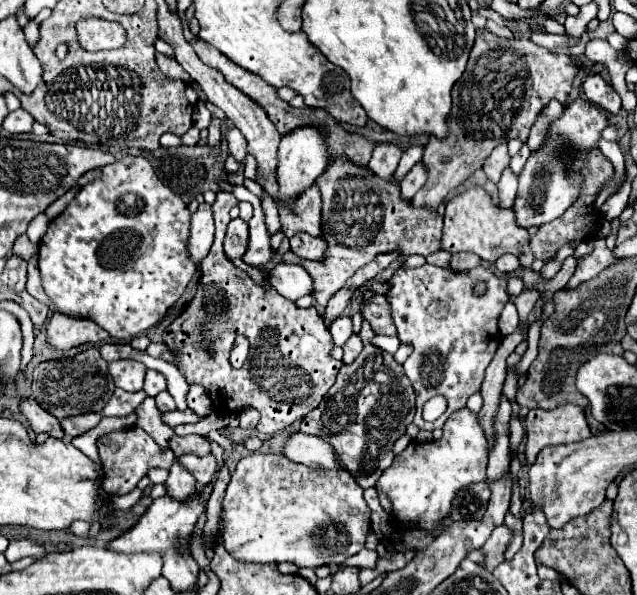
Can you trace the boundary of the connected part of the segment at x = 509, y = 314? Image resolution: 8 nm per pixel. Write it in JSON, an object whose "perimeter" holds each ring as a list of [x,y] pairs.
{"perimeter":[[[508,303],[504,307],[498,325],[500,325],[500,333],[502,335],[510,335],[510,333],[516,331],[516,327],[518,327],[518,311],[516,311],[516,307],[512,303]]]}

